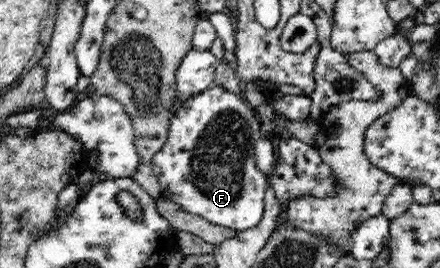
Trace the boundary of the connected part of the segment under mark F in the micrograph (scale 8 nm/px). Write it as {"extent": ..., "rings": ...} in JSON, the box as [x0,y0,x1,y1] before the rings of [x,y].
{"extent":[151,84,269,231],"rings":[[[219,84],[183,99],[171,118],[164,146],[154,154],[151,162],[162,196],[174,201],[184,212],[197,214],[235,231],[254,228],[260,222],[265,209],[265,192],[269,186],[269,174],[258,170],[254,158],[255,144],[261,138],[261,122],[259,115],[245,99]]]}

